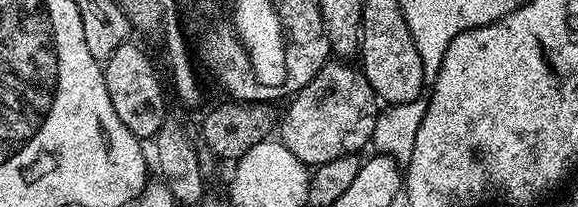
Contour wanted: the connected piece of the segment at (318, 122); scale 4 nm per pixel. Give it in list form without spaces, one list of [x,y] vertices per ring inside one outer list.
[[[338,60],[327,61],[326,65],[320,68],[320,72],[316,72],[314,79],[308,85],[301,87],[289,99],[290,107],[287,108],[283,118],[281,115],[280,141],[286,145],[288,152],[292,152],[292,156],[296,156],[308,168],[323,166],[326,162],[344,158],[348,154],[358,154],[365,146],[367,148],[371,145],[373,128],[380,113],[380,106],[368,80],[355,67],[353,70],[346,65],[350,64],[343,64]]]

